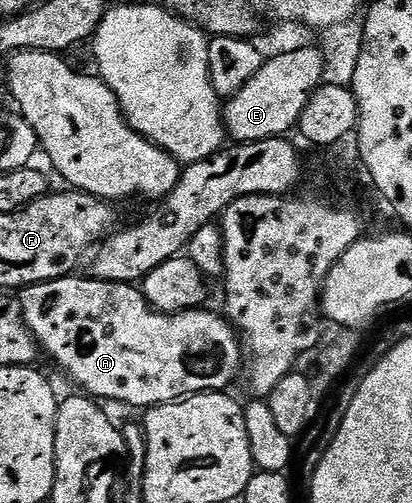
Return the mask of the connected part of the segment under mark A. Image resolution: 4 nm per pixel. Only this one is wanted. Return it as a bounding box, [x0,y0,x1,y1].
[17,275,241,411]

